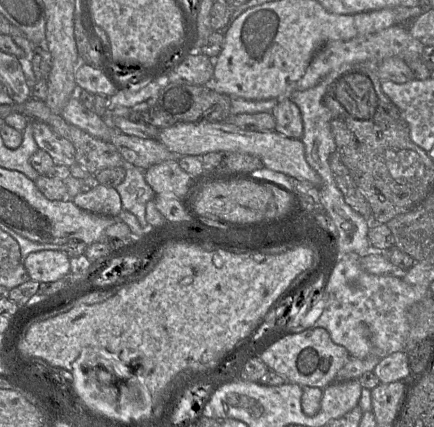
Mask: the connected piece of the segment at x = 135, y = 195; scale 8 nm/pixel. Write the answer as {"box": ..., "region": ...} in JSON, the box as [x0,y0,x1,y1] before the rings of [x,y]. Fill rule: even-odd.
{"box":[115,165,156,228],"region":[[[127,165],[124,180],[115,189],[120,195],[122,209],[134,214],[144,228],[151,227],[145,217],[146,204],[154,200],[156,194],[147,184],[144,171],[133,165]]]}

